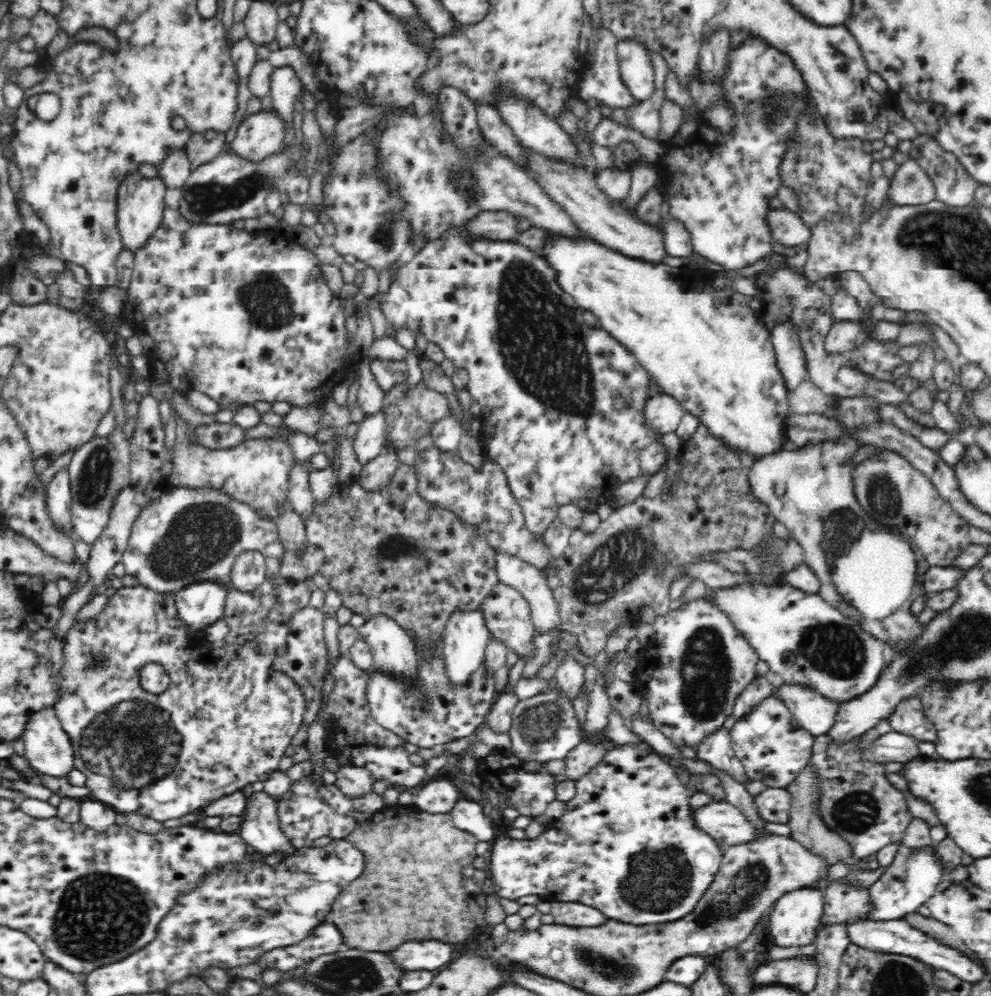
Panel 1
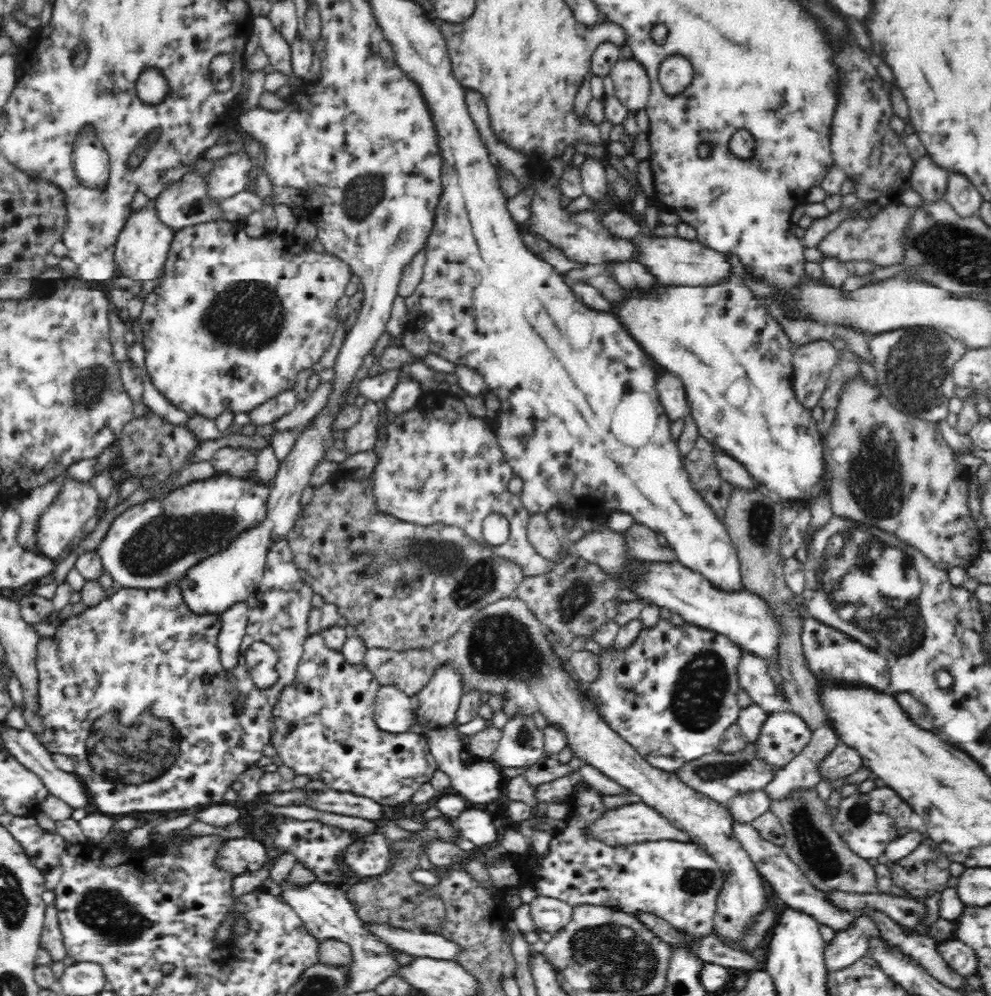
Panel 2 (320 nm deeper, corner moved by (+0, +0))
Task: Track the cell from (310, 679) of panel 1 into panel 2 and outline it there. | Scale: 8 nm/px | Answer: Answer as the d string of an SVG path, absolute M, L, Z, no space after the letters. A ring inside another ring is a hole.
M318 633L306 637L296 676L294 688L283 690L271 728L272 746L284 765L296 775L304 773L310 775L313 781L324 782L330 789L365 796L378 804L396 805L398 808L432 778L438 766L422 734L412 730L392 734L380 730L376 724L374 704L381 686L366 665L349 663L342 651L332 650L326 645L323 634Z

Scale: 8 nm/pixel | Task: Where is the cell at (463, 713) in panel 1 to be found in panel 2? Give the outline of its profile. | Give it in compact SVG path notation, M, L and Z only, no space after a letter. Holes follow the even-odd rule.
M382 685L377 693L373 717L380 730L392 734L408 732L414 725L414 700L397 686Z

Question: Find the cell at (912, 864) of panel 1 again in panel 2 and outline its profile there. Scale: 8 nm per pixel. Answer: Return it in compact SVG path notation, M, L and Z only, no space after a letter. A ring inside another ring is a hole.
M857 915L852 926L838 931L834 940L827 943L825 958L828 971L840 970L867 956L868 944L881 936L879 923L872 915Z

